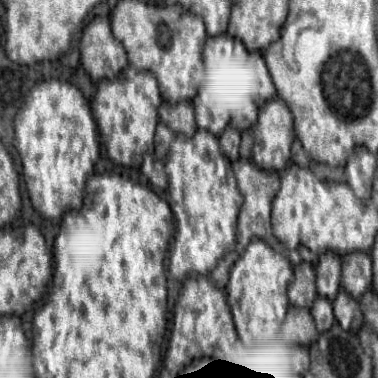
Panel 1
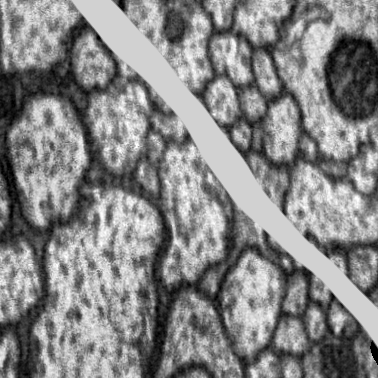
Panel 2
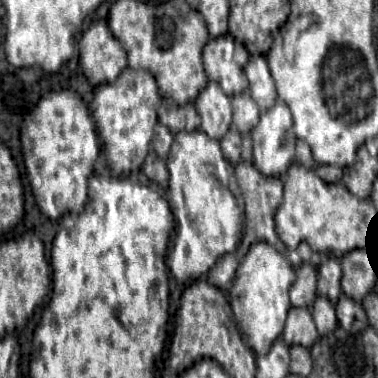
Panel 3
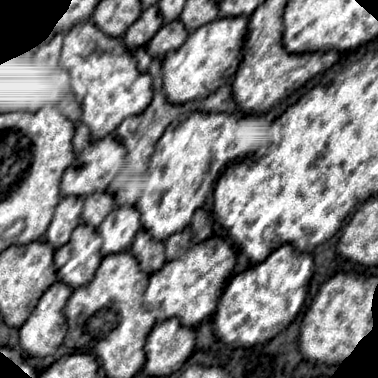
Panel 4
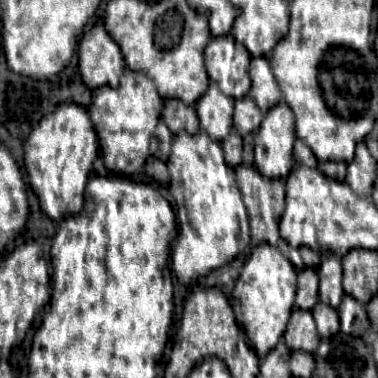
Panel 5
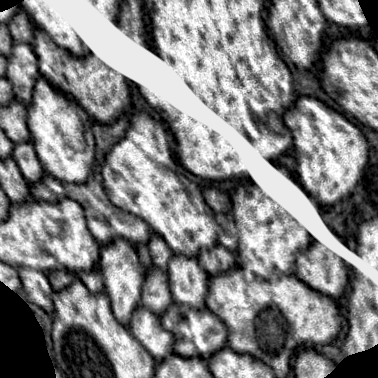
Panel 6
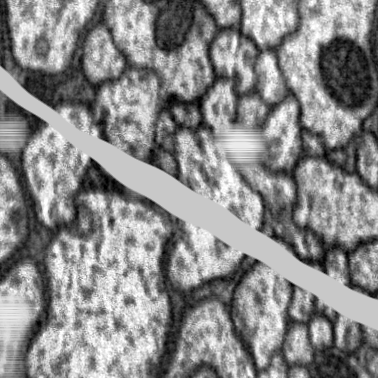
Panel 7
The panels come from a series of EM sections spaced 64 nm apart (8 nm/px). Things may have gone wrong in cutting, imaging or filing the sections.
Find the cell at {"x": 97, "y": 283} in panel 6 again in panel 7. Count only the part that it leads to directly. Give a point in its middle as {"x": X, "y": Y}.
{"x": 313, "y": 146}

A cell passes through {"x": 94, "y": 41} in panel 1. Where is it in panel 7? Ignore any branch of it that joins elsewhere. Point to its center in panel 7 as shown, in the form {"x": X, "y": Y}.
{"x": 103, "y": 61}

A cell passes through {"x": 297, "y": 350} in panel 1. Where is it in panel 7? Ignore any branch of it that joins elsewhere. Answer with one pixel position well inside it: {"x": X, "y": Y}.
{"x": 298, "y": 376}

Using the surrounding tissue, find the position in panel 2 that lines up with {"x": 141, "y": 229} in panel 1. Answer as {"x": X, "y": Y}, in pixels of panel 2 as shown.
{"x": 132, "y": 237}

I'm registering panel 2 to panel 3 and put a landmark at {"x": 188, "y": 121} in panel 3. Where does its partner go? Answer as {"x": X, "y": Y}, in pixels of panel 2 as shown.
{"x": 179, "y": 129}

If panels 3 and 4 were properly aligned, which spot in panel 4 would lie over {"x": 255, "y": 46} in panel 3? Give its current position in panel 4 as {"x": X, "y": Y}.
{"x": 45, "y": 253}

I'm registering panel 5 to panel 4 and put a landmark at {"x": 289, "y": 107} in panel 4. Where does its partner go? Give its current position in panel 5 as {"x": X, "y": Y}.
{"x": 168, "y": 317}

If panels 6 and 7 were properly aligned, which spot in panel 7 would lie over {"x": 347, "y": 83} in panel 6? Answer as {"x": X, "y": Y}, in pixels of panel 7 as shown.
{"x": 1, "y": 221}

